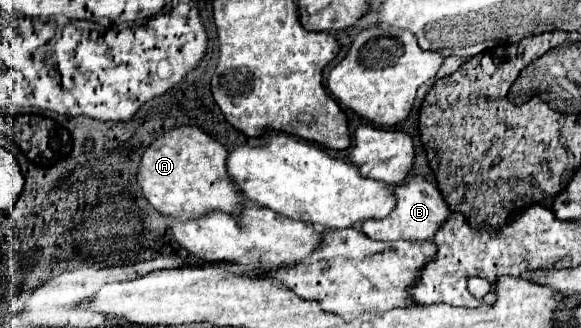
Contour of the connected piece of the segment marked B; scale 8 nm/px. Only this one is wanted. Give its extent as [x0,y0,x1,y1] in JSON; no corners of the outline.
[362,172,450,240]

